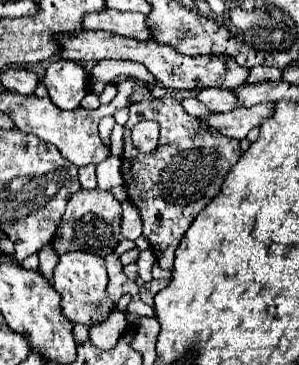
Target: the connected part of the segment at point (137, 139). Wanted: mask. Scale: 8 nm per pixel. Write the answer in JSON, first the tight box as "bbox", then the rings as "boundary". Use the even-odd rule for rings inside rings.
{"bbox":[132,122,158,152],"boundary":[[[144,122],[136,124],[132,130],[132,142],[140,152],[152,152],[158,144],[158,124],[154,122]]]}

